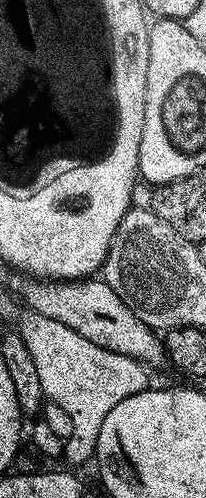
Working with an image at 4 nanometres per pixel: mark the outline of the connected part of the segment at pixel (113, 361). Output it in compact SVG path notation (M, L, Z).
M79 336L79 342L35 342L33 365L41 379L43 397L46 401L58 404L73 419L73 436L63 443L63 458L66 465L83 466L94 459L97 436L101 424L113 408L129 396L148 389L144 363L136 362L129 356L109 352L89 340Z

